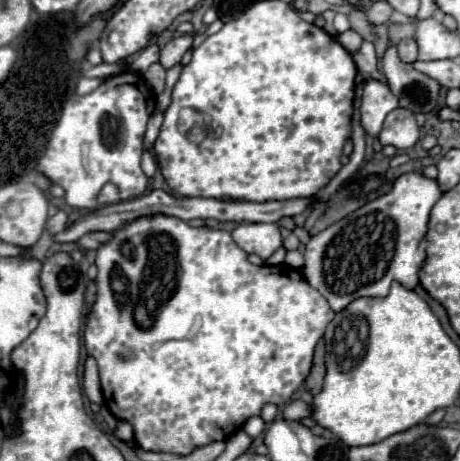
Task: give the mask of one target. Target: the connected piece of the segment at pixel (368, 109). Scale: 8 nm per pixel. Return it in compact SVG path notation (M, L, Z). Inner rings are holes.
M367 78L363 86L363 100L361 100L361 126L369 136L377 136L383 128L385 116L399 106L397 98L389 90L389 86L381 80Z

